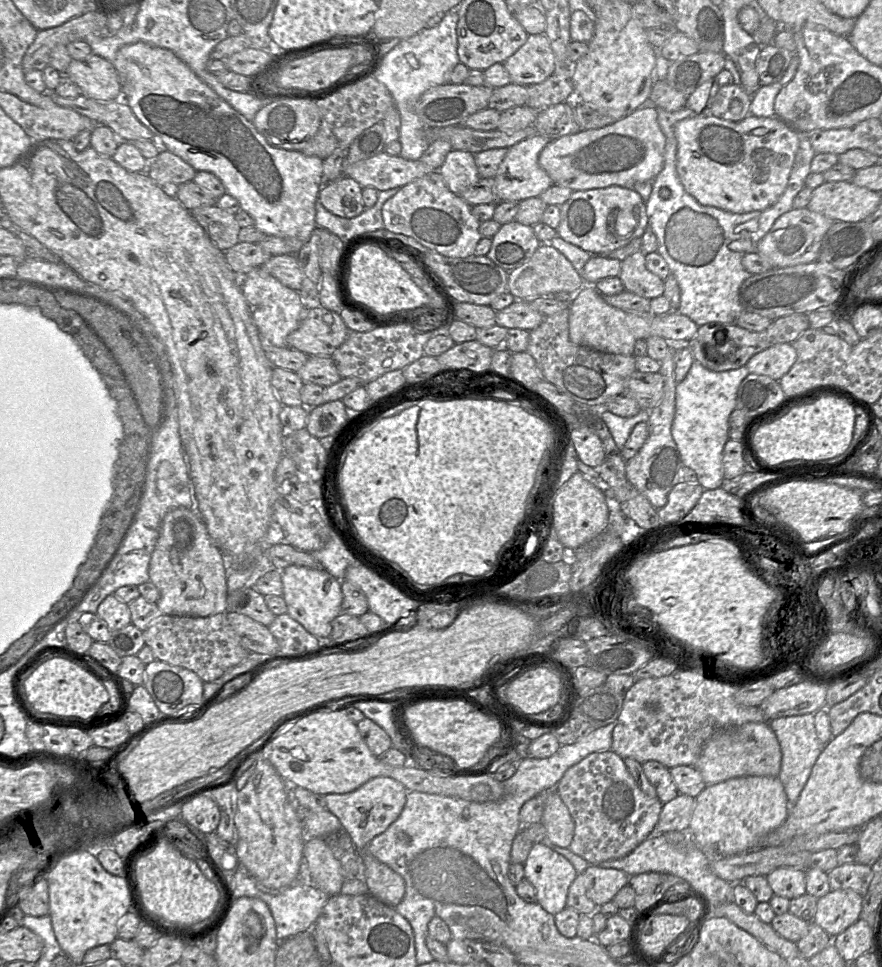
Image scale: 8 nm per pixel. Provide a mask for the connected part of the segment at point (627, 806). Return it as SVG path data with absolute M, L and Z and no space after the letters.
M614 751L593 752L570 767L555 787L574 821L574 836L568 847L590 865L619 859L632 852L640 843L656 832L663 804L658 797L645 794L629 773L624 759Z

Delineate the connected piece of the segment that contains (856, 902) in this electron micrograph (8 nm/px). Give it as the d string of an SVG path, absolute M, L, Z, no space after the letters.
M852 889L831 890L817 900L813 922L834 938L860 918L862 901Z

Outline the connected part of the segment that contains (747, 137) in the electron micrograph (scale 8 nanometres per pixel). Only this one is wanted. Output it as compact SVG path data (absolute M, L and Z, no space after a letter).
M749 114L743 120L733 122L715 117L713 115L697 115L695 117L686 118L679 121L675 127L675 134L677 138L676 168L680 181L685 190L704 206L713 206L736 214L762 211L778 201L787 187L789 177L794 165L795 156L800 144L800 133L790 127L777 116L757 117Z

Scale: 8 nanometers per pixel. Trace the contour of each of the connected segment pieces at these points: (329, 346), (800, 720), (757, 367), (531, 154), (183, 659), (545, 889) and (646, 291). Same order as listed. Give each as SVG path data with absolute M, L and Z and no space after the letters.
M317 295L317 303L307 303L307 307L305 308L305 311L303 313L303 317L299 323L299 326L297 327L297 329L295 329L292 333L290 333L287 337L287 346L291 347L291 348L294 348L298 351L301 351L309 356L331 356L333 354L333 352L339 347L342 345L342 343L345 341L345 339L347 338L348 336L348 333L349 333L349 329L347 328L346 324L344 323L344 321L342 320L341 316L339 313L337 312L333 312L333 311L330 311L322 306L320 306L318 304L318 295Z
M814 713L779 717L769 721L768 724L775 733L780 744L782 759L778 777L783 784L789 805L792 806L797 802L824 746L817 737L814 724Z
M780 343L755 354L745 366L749 373L768 376L779 381L796 359L797 352L792 343Z
M536 134L508 149L494 177L495 195L498 202L520 202L527 198L539 197L554 185L553 180L538 163L541 151L549 142L550 139Z
M219 613L209 617L172 616L163 614L143 631L143 637L145 644L152 649L155 660L191 670L196 673L203 682L213 682L220 678L227 669L240 664L250 653L244 648L240 637L228 622L226 613Z
M534 844L523 866L544 910L555 916L567 907L568 891L578 873L564 856L546 844Z
M638 250L621 261L619 278L625 291L647 299L663 295L664 281L646 267L645 254Z

